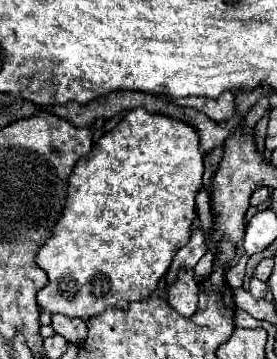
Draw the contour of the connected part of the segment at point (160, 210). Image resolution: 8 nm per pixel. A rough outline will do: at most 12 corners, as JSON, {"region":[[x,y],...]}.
{"region":[[128,112],[82,158],[36,256],[88,320],[188,244],[198,130]]}

